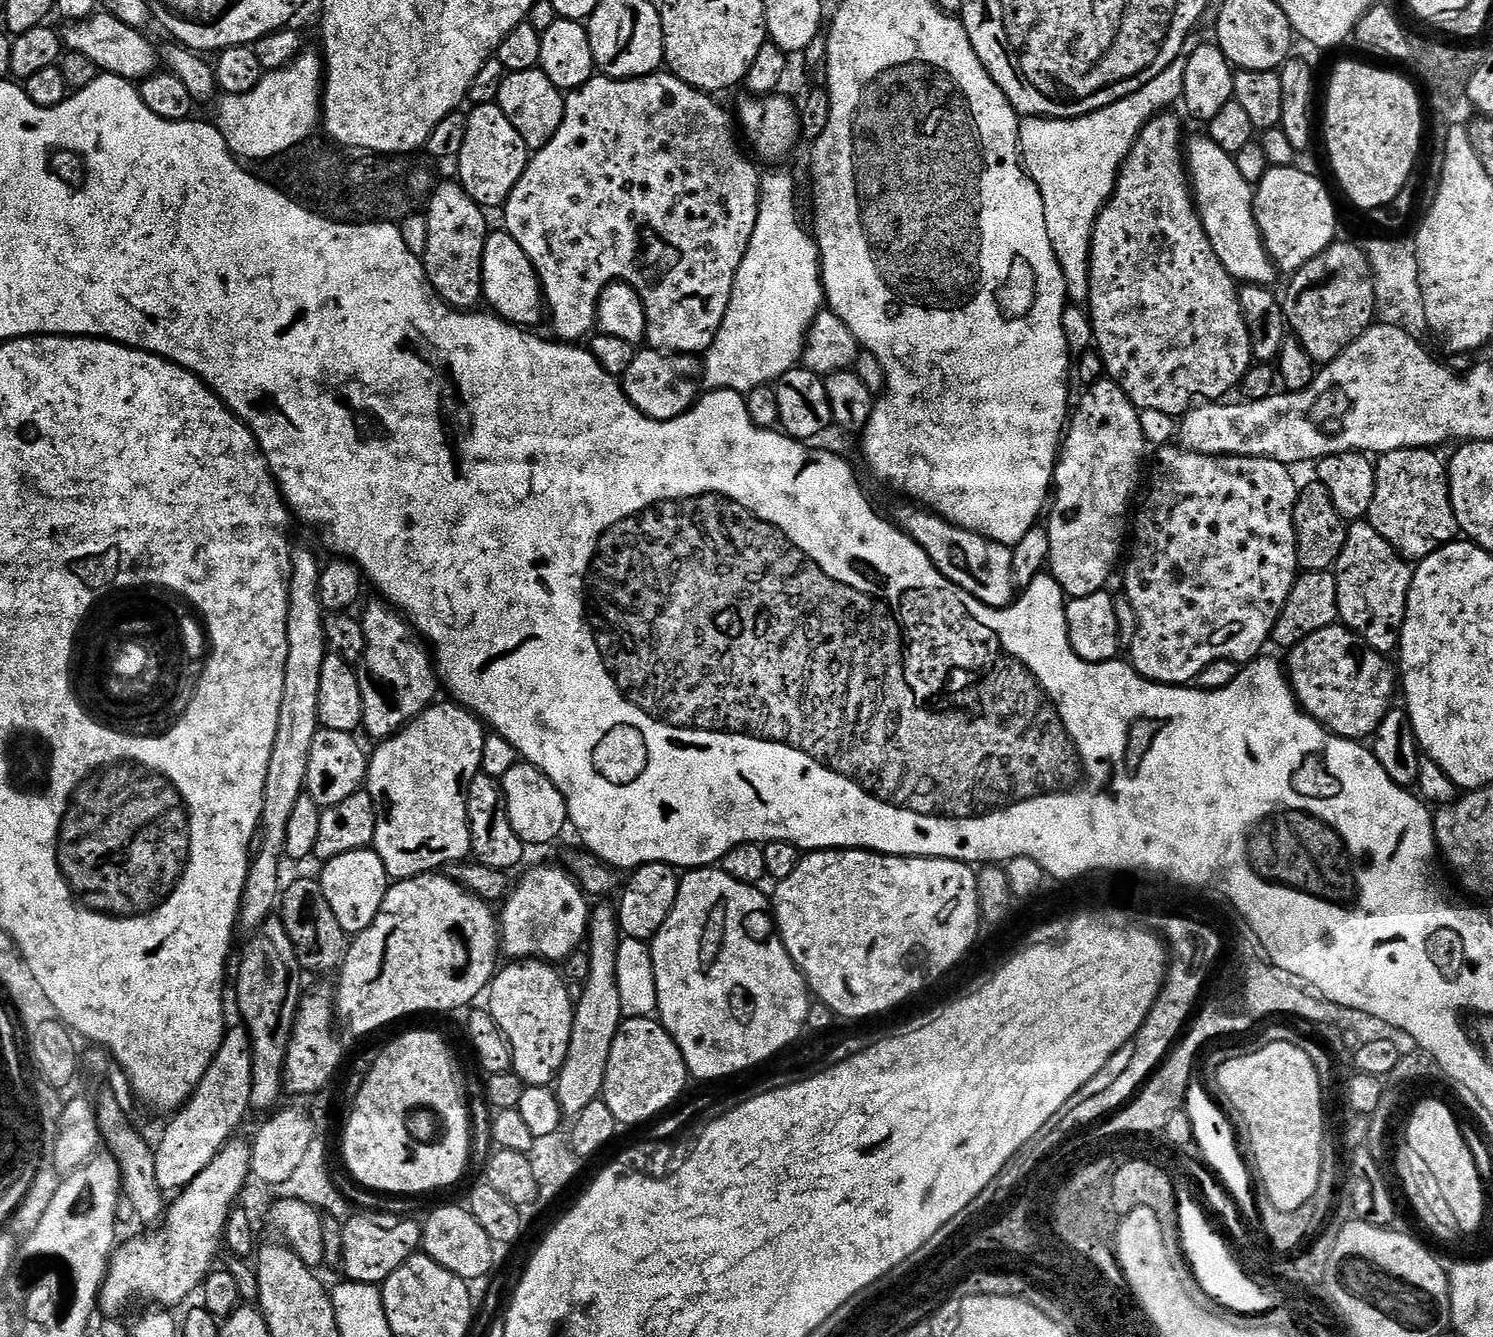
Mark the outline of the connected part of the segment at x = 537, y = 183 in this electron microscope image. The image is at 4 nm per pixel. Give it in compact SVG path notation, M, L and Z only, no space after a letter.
M657 70L650 76L638 76L635 80L613 80L610 76L596 74L581 88L573 88L564 96L564 117L558 130L545 148L535 149L522 178L502 205L503 231L512 235L514 242L522 246L526 258L530 258L530 262L536 267L536 277L540 280L542 299L547 311L561 312L561 316L556 320L557 330L564 335L561 337L587 337L588 327L593 327L594 320L591 315L580 315L593 311L596 299L606 285L619 282L629 284L638 294L638 298L642 298L642 306L646 310L646 344L649 349L665 354L707 353L724 321L738 266L746 254L748 243L754 234L754 226L758 222L762 175L761 169L756 169L744 157L743 150L736 145L736 136L732 133L733 117L731 120L712 100L715 99L709 93L691 88L667 70Z

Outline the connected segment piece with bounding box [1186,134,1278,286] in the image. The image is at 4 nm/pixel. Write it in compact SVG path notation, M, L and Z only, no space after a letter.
M1206 134L1196 136L1186 144L1186 171L1192 195L1196 201L1196 211L1214 246L1214 254L1226 266L1233 280L1247 284L1272 286L1278 277L1278 269L1272 257L1264 249L1260 228L1252 209L1253 185L1238 172L1233 153L1222 150Z

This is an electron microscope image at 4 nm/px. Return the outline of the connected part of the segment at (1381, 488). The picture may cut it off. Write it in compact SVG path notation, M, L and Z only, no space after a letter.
M1403 448L1393 452L1385 452L1375 461L1376 489L1374 502L1370 502L1370 510L1366 517L1368 523L1390 542L1395 552L1399 552L1409 562L1419 562L1430 554L1434 554L1445 544L1457 539L1456 515L1452 509L1452 499L1448 489L1448 470L1445 461L1436 457L1435 451L1427 448Z

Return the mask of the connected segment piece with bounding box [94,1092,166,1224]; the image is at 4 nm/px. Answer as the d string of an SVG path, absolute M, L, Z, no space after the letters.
M104 1092L95 1097L94 1109L96 1113L96 1126L100 1131L100 1139L108 1148L107 1151L116 1161L120 1170L120 1187L126 1204L132 1207L132 1212L144 1224L152 1224L161 1219L166 1211L166 1196L156 1182L154 1174L154 1152L148 1144L132 1129L120 1100L112 1092Z

